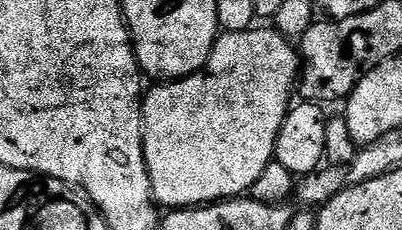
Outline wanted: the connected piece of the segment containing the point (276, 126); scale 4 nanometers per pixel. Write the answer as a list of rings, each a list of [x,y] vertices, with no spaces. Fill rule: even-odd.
[[[250,28],[243,32],[231,32],[230,34],[222,33],[218,37],[217,43],[213,45],[213,51],[207,60],[207,64],[199,72],[188,74],[185,78],[165,80],[160,84],[153,84],[150,90],[148,87],[144,91],[141,104],[141,143],[145,145],[145,163],[151,176],[153,201],[157,203],[158,207],[196,208],[248,195],[252,191],[253,185],[263,176],[265,169],[275,161],[277,137],[281,135],[285,118],[289,115],[291,103],[295,98],[295,91],[299,86],[301,60],[298,47],[278,32],[276,28],[268,28],[269,30],[257,29]]]

